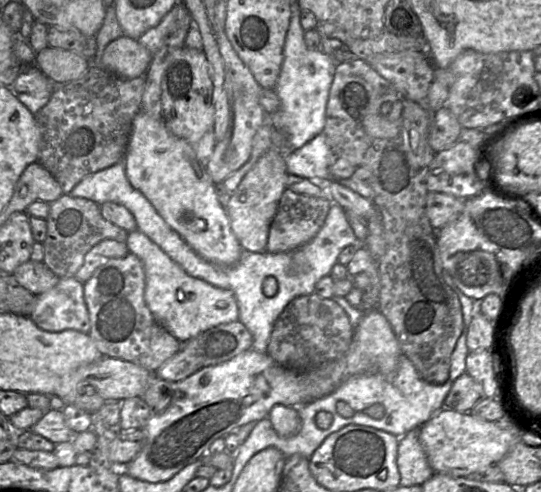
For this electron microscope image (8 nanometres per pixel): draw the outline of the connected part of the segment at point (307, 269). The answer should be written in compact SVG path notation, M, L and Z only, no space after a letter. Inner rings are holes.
M123 158L111 167L85 176L69 194L72 197L92 200L98 205L105 202L123 205L134 216L137 230L158 245L189 276L231 291L238 306L238 321L253 337L250 349L258 353L267 353L274 323L289 302L314 293L316 283L322 277L330 275L332 267L338 262L340 252L349 245L359 244L359 239L348 223L345 210L337 203L332 203L323 226L308 243L283 253L253 253L242 249L237 263L232 266L219 266L201 258L166 224L147 198L130 184L125 170L126 162ZM268 276L274 277L277 281L277 292L272 297L267 297L262 292L262 282Z

